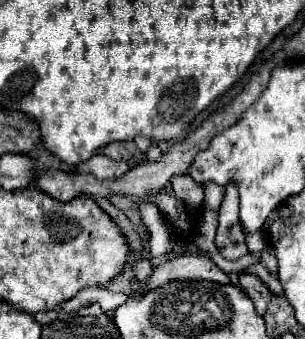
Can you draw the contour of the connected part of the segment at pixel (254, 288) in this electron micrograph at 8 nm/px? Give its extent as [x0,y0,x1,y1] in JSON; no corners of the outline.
[238,272,272,316]

